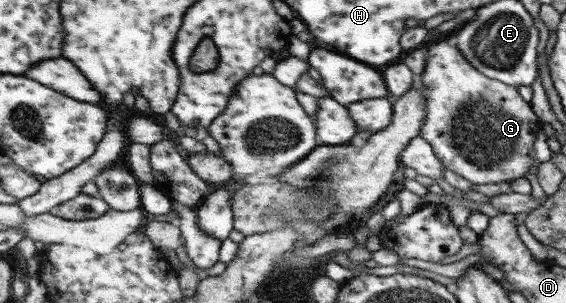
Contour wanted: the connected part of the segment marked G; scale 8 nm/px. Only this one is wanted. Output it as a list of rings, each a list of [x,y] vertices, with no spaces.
[[[446,36],[440,37],[426,51],[426,62],[421,72],[425,114],[418,135],[425,139],[444,168],[461,175],[471,184],[504,183],[524,177],[534,163],[532,143],[540,128],[540,120],[525,102],[516,87],[490,79],[474,69],[456,47],[450,47]]]

